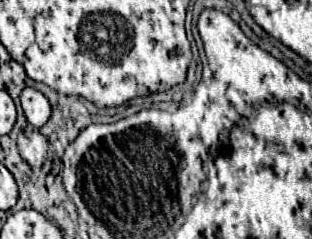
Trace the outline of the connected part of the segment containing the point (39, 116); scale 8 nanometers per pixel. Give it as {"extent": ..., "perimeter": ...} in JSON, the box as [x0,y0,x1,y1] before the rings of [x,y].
{"extent":[21,87,51,127],"perimeter":[[[25,87],[23,89],[21,105],[23,105],[27,121],[33,127],[43,127],[49,121],[49,117],[51,117],[51,105],[49,105],[47,97],[41,91],[33,89],[33,87]]]}

